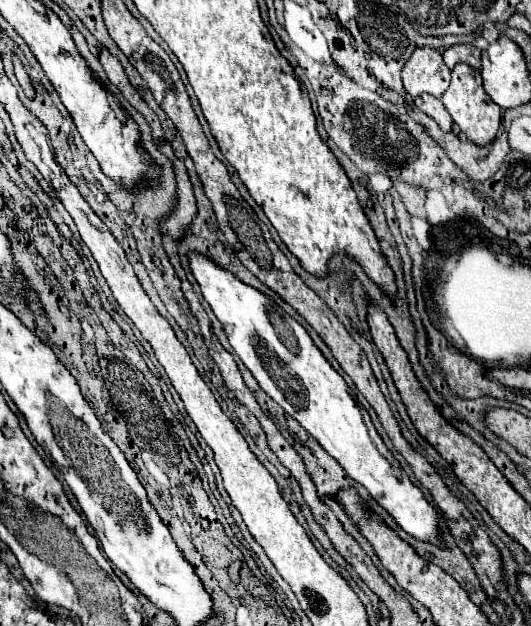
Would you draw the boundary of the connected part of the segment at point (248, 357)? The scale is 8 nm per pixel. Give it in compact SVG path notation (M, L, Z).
M189 251L189 267L201 287L203 299L211 305L211 311L223 325L223 331L227 333L233 351L253 373L259 387L293 419L297 419L301 427L305 427L321 443L321 447L333 459L337 459L337 463L341 463L347 475L351 475L371 493L371 497L397 521L397 525L403 527L403 531L407 531L415 539L431 541L443 547L433 507L425 501L421 489L409 481L397 459L381 441L373 423L363 421L363 411L351 397L349 385L315 347L303 325L283 313L299 341L299 353L293 353L279 341L273 325L267 319L265 305L271 303L271 299L263 291L249 287L229 269L221 267L211 257L197 251Z

